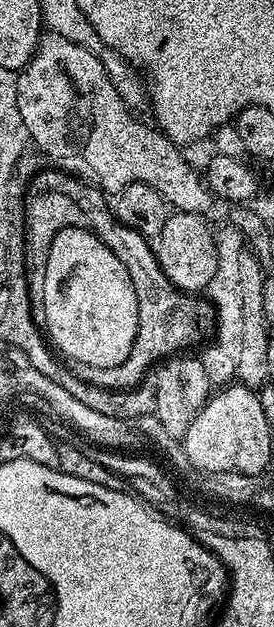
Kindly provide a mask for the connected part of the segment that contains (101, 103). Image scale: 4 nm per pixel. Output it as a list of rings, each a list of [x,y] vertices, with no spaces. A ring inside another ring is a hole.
[[[46,33],[42,37],[41,43],[37,45],[37,52],[34,54],[33,59],[29,61],[24,70],[20,71],[17,76],[17,83],[22,85],[22,95],[24,98],[24,112],[26,113],[26,121],[29,121],[29,125],[38,133],[39,138],[42,140],[41,147],[48,155],[52,155],[56,158],[58,164],[58,171],[66,172],[69,174],[78,174],[85,182],[90,182],[93,186],[98,186],[99,189],[105,190],[104,192],[112,192],[115,190],[122,190],[127,188],[127,184],[135,184],[136,182],[142,182],[148,186],[154,186],[161,195],[165,197],[166,203],[174,211],[183,214],[199,214],[202,216],[208,215],[208,210],[212,208],[213,202],[215,203],[215,195],[210,190],[206,179],[203,177],[202,171],[196,170],[192,167],[188,157],[183,153],[180,154],[178,143],[172,142],[170,138],[165,137],[161,133],[160,129],[154,128],[152,125],[144,126],[137,118],[132,118],[130,107],[125,105],[125,101],[119,96],[119,92],[115,92],[115,84],[111,84],[111,80],[107,76],[107,72],[103,68],[103,64],[98,58],[91,52],[87,52],[87,48],[83,48],[79,44],[73,44],[71,40],[67,40],[63,36],[58,34]]]

